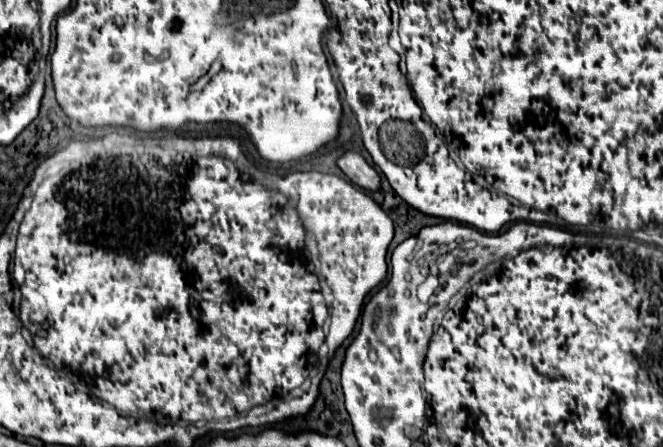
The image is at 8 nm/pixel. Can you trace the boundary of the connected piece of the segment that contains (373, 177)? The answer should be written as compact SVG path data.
M346 151L336 159L336 165L342 169L342 173L358 187L376 191L380 187L380 175L374 167L370 167L360 153Z

